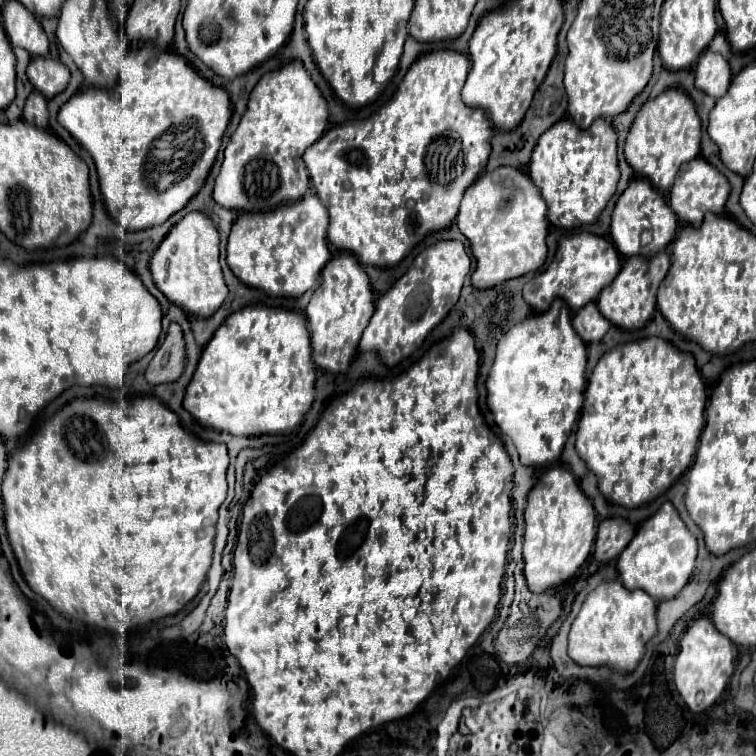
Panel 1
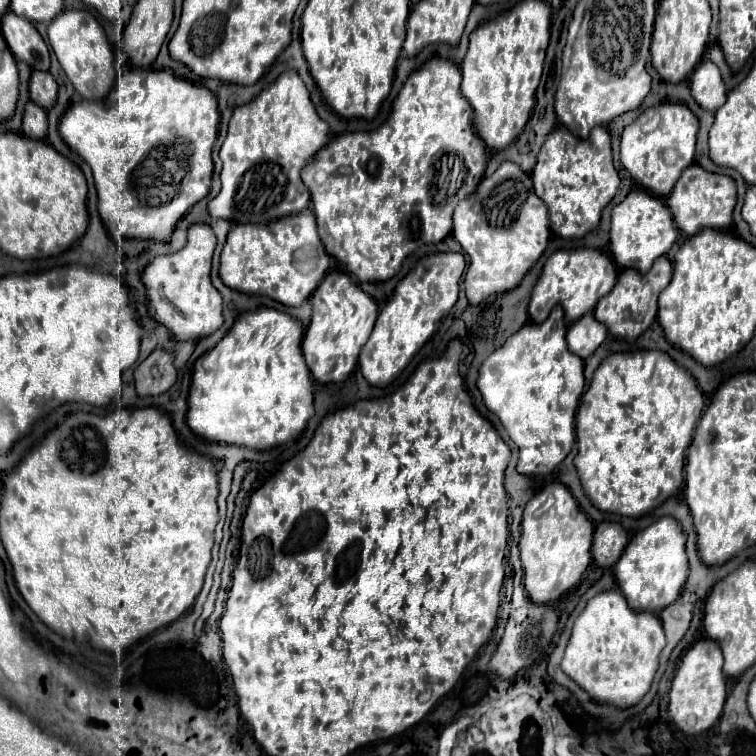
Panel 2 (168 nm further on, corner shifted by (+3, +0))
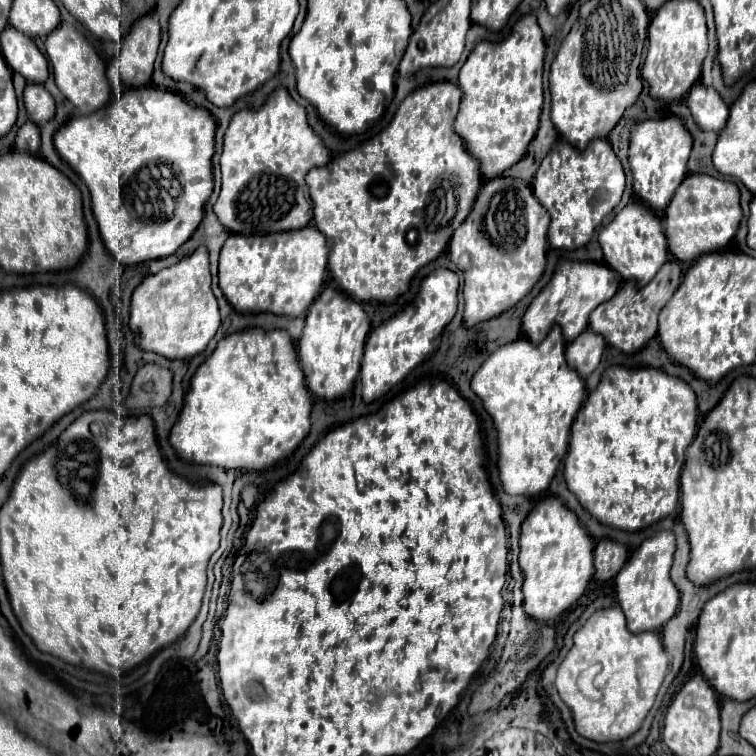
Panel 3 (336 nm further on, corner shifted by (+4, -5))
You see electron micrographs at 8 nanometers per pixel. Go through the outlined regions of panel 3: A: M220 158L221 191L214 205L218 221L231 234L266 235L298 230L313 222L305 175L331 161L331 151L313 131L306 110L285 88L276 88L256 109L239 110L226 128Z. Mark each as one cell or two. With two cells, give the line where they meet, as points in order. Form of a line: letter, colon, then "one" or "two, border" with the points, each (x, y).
A: one

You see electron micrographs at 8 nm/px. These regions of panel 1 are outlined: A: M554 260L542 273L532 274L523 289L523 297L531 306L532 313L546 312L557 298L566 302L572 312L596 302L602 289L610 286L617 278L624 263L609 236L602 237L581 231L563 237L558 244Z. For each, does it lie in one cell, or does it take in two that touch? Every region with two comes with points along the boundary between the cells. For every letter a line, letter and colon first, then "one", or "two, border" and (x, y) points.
A: one

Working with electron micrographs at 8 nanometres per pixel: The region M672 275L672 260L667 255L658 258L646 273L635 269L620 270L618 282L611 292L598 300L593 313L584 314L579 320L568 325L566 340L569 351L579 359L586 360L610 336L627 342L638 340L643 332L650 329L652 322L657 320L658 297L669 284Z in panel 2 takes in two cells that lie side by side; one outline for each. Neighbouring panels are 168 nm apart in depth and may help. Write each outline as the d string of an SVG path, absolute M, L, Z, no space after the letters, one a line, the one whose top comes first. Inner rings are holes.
M667 255L658 258L654 266L646 273L635 269L622 269L618 274L618 282L611 292L598 300L593 311L596 321L601 322L608 329L611 338L623 339L627 342L638 340L643 332L650 329L656 321L658 313L658 297L667 287L673 275L672 260Z
M588 313L568 325L566 340L569 351L579 359L586 360L609 337L606 326Z

